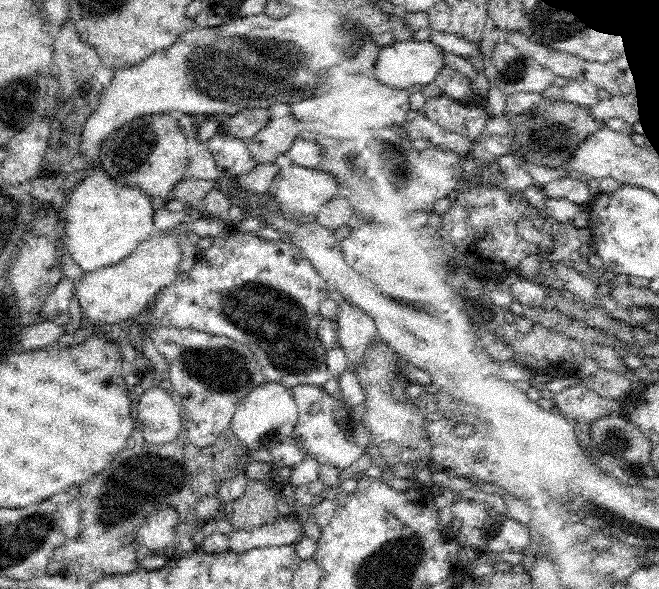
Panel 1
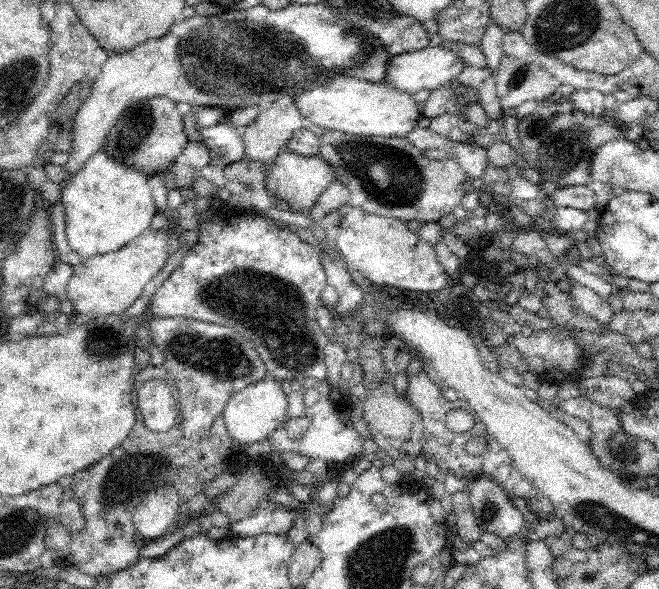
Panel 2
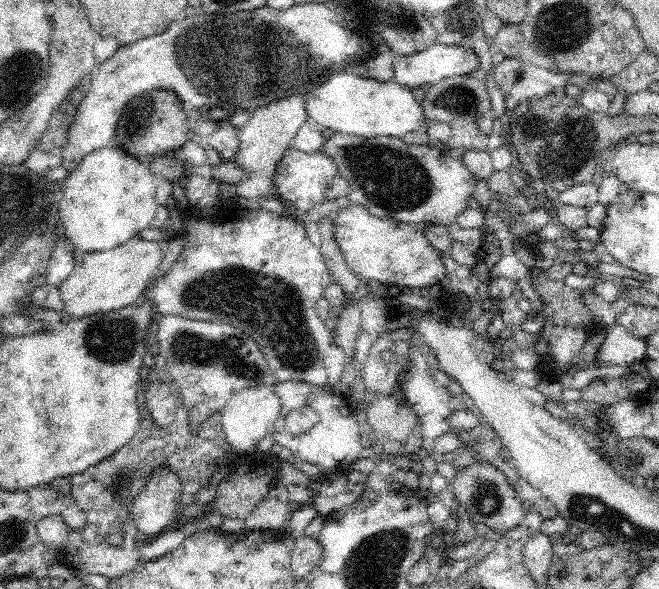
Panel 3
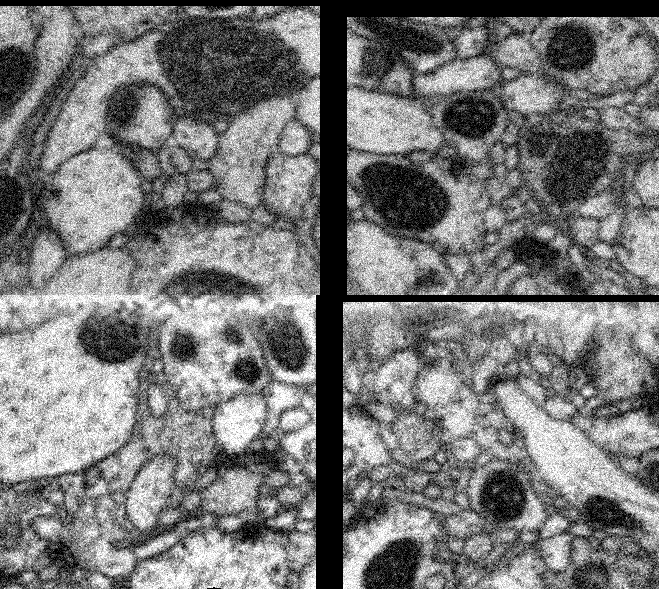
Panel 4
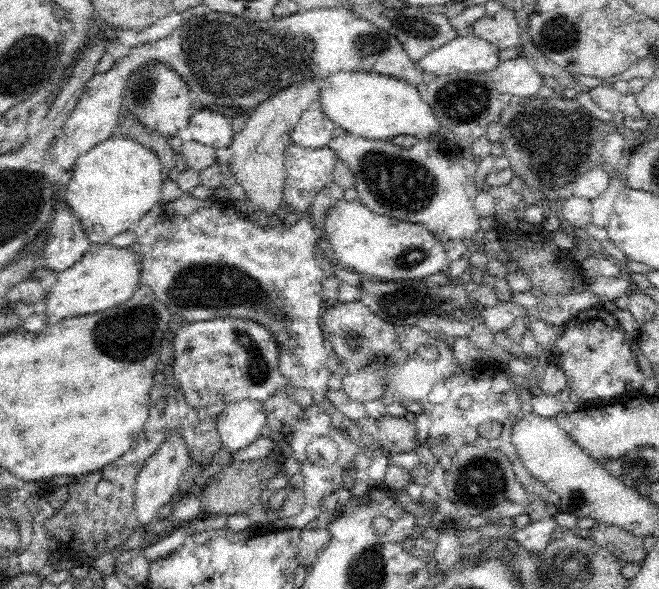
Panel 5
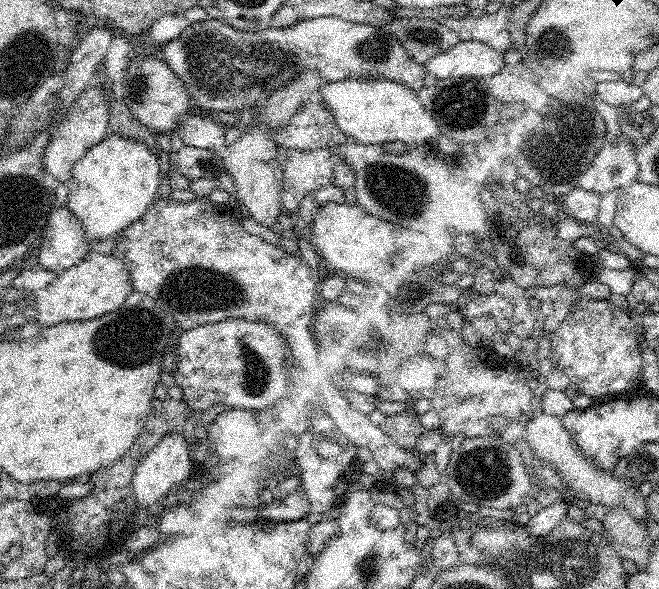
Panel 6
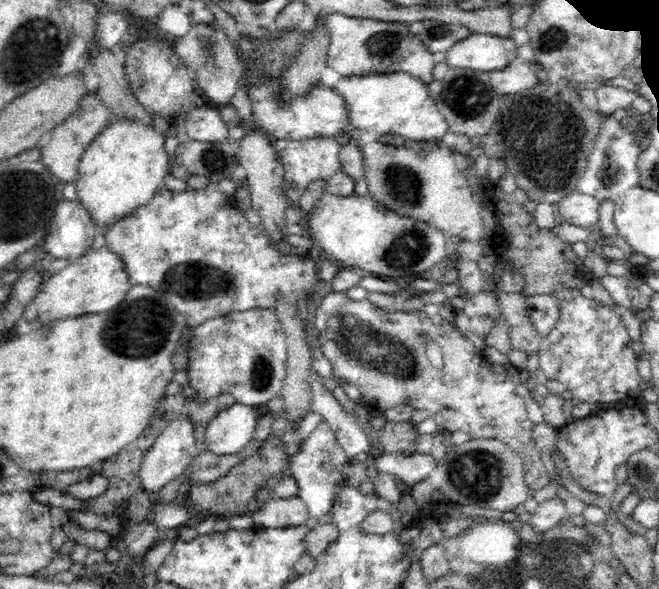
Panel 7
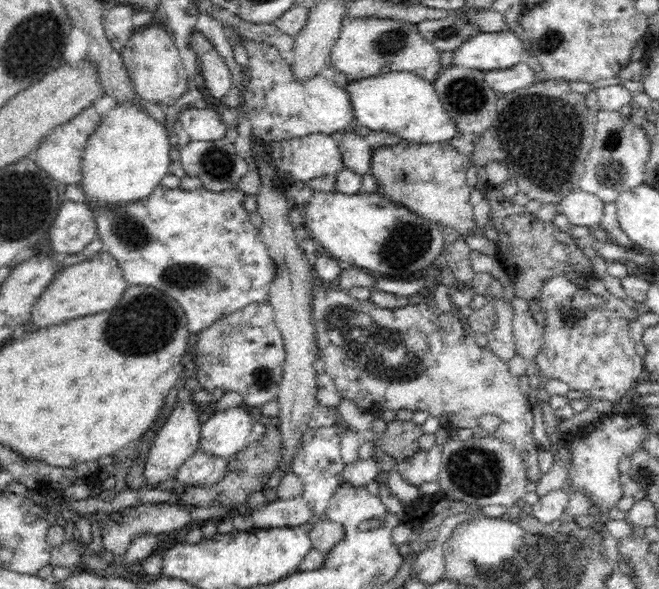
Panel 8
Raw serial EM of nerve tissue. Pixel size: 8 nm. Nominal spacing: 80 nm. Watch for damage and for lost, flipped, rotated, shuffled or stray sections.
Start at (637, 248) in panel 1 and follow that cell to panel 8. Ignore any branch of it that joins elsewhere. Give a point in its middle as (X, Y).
(655, 224)

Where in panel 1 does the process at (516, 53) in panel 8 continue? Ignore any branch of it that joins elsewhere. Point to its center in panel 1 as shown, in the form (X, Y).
(402, 65)

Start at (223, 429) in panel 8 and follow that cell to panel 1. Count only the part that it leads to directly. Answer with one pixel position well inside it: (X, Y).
(267, 416)

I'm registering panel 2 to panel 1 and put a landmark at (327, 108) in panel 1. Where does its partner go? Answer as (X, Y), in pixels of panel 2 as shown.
(321, 100)

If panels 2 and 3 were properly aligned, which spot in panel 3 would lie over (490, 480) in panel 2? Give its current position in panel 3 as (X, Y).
(490, 480)

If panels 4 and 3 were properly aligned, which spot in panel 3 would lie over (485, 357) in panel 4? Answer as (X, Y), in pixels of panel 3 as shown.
(465, 350)

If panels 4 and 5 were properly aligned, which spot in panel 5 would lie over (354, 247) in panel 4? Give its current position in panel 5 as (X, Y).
(344, 230)

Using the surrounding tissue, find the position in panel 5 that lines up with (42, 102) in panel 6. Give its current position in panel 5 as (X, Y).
(47, 96)

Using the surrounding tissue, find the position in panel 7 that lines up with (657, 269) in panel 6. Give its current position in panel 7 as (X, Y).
(652, 275)

